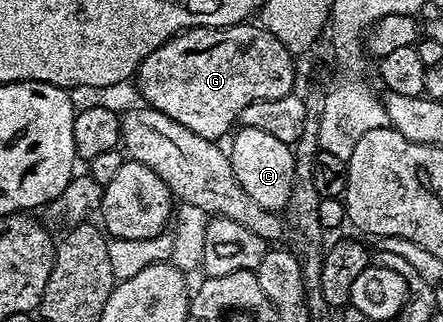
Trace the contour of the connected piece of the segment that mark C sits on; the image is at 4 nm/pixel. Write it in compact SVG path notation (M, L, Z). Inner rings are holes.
M238 127L228 141L229 161L235 170L235 178L239 178L239 186L259 202L268 212L280 213L288 206L288 199L294 182L293 149L288 144L279 142L275 134L267 134L267 130Z

